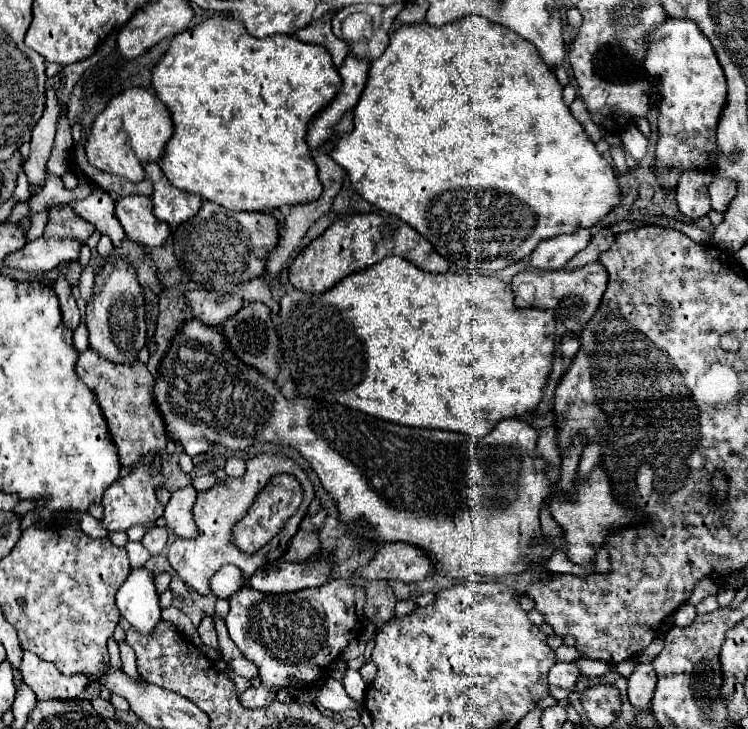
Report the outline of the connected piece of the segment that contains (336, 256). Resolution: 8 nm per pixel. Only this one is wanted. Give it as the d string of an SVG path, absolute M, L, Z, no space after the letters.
M356 214L330 224L316 240L312 240L292 262L290 282L296 290L322 294L348 274L360 272L386 256L400 256L426 272L448 272L448 262L436 254L432 244L412 226L390 214Z

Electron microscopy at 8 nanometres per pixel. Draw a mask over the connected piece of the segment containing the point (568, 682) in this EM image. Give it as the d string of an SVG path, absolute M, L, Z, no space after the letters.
M556 662L550 668L548 674L548 682L550 682L550 696L558 698L558 700L568 700L570 692L574 690L576 682L580 680L582 672L576 664L568 664L568 662Z

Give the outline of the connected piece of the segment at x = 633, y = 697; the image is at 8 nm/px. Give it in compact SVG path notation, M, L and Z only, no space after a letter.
M636 664L634 672L628 678L628 698L636 712L650 708L654 688L656 688L654 668L650 664Z

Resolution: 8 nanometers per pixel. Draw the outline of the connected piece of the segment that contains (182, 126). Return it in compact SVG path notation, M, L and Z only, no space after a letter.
M212 14L202 24L172 38L166 56L154 68L152 84L156 88L158 98L172 112L172 120L174 120L174 136L168 140L168 144L164 148L164 156L158 160L160 168L164 170L164 174L172 186L192 192L192 194L198 194L198 196L202 196L202 200L216 202L228 210L248 210L248 212L270 212L270 210L282 208L282 206L296 206L296 204L314 202L316 198L320 198L322 184L318 180L318 168L316 168L316 162L312 160L312 152L306 142L306 130L308 130L308 124L314 120L314 116L332 102L332 98L338 94L338 90L342 86L342 78L340 78L338 70L334 68L334 72L332 72L332 58L330 58L328 50L324 50L324 46L304 44L304 42L296 40L294 36L286 36L286 34L254 38L244 30L242 22L232 22L230 18Z

